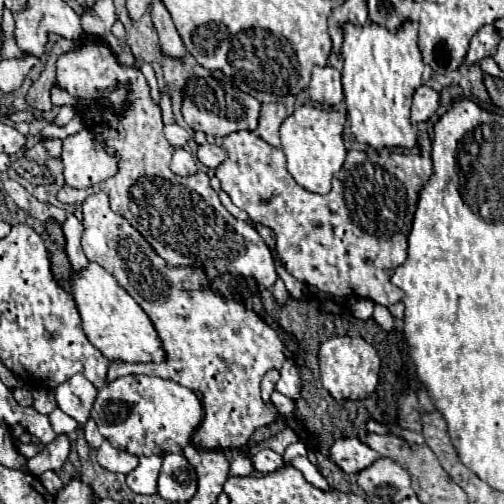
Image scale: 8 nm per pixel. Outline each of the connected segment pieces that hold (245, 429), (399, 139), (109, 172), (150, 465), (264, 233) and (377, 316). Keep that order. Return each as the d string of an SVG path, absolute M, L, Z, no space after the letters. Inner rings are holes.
M95 193L85 199L83 207L83 251L89 261L95 261L105 271L109 271L117 283L141 305L141 309L149 315L153 321L159 339L163 341L163 349L167 351L167 359L163 363L121 363L111 361L107 379L115 381L125 375L145 373L145 375L157 375L161 379L173 379L175 383L193 389L203 403L205 417L199 425L199 429L193 435L193 443L201 449L239 449L245 447L249 441L249 435L263 425L273 423L279 417L279 411L275 405L265 403L261 399L261 379L269 369L281 369L285 355L283 355L283 343L279 335L251 309L243 307L237 301L223 299L219 293L211 291L207 275L201 269L191 267L179 267L171 269L167 263L151 249L151 245L125 221L121 215L113 213L109 207L109 197L105 193Z
M345 23L343 33L343 95L355 139L373 149L415 147L417 129L411 123L411 99L423 83L425 69L417 47L417 23L403 23L397 33L389 33L375 23L367 27Z
M85 127L63 141L61 159L65 165L65 181L75 189L87 189L117 173L117 157L105 145L97 145L97 137Z
M159 455L141 457L139 465L131 473L127 473L127 485L131 487L133 493L155 495L159 469L161 469L161 457Z
M253 223L253 227L257 229L257 233L263 237L263 241L267 243L267 247L271 249L271 253L275 251L275 233L267 227L267 225L263 225L263 223Z
M373 303L373 319L385 329L385 331L391 331L393 329L393 317L389 313L389 309L385 305L379 305L379 303Z

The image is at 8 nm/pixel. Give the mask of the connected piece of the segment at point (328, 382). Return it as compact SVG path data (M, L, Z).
M331 337L319 349L321 383L335 399L365 399L377 387L379 355L361 337Z

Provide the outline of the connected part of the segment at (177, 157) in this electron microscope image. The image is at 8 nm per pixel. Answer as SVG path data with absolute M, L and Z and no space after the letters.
M175 149L173 159L171 159L171 171L177 175L193 175L197 173L197 165L191 153L187 153L185 149Z

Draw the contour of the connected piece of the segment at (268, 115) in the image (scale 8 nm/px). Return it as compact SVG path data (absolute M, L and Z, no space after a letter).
M263 103L255 135L259 135L263 141L267 141L273 147L279 147L279 125L283 123L285 117L287 113L281 103Z

